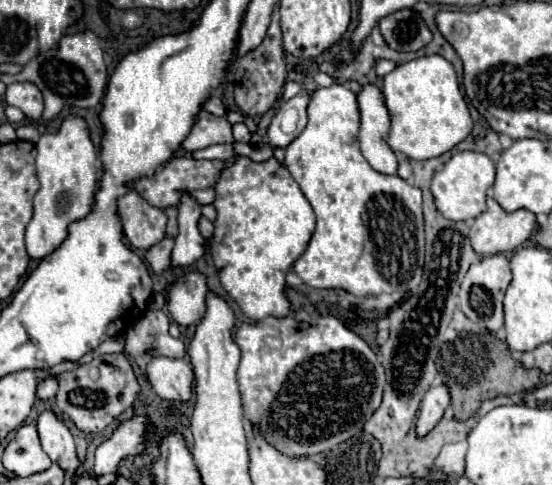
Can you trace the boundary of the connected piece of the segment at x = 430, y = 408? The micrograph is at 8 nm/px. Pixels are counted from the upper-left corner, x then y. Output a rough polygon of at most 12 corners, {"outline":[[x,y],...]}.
{"outline":[[436,385],[422,397],[416,433],[426,435],[450,405],[448,387]]}

